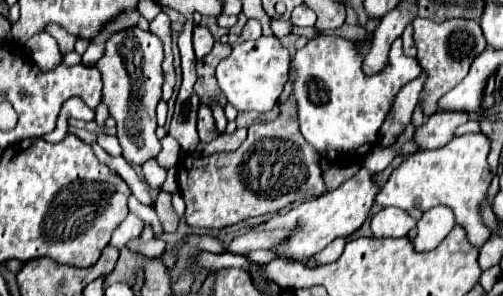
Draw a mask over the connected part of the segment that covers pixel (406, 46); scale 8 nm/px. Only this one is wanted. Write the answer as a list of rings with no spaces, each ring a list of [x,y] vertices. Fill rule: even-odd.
[[[407,26],[405,28],[405,32],[403,32],[403,52],[405,52],[405,56],[417,56],[417,48],[415,48],[415,44],[413,44],[413,28],[411,26]]]

